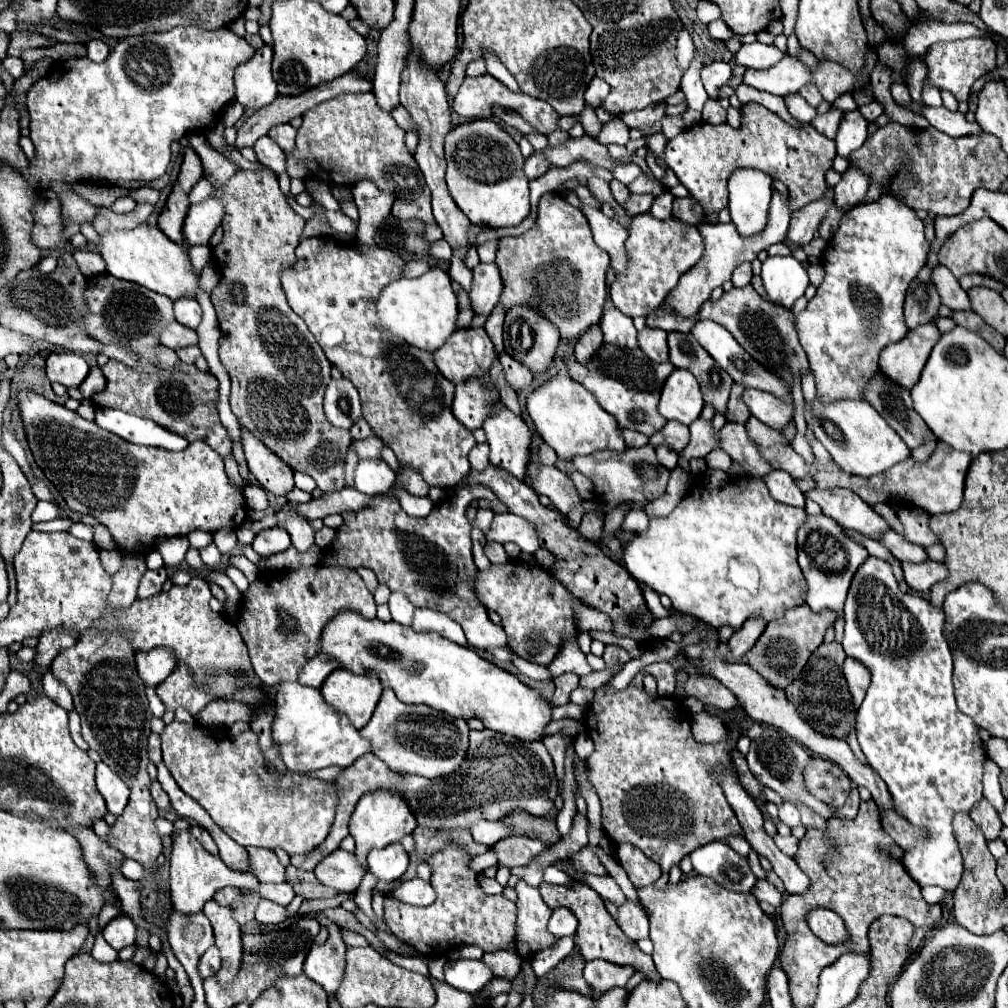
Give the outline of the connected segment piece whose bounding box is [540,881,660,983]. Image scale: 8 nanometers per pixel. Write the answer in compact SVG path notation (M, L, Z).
M578 881L574 887L560 887L560 885L550 885L550 883L542 883L540 885L540 893L542 893L542 899L550 905L550 907L568 907L568 909L574 909L574 915L578 917L578 931L576 931L576 945L580 949L580 953L592 961L592 959L604 959L604 961L610 961L614 965L628 965L628 967L634 967L636 971L644 973L646 979L654 981L654 983L660 983L660 975L654 967L654 961L650 955L642 953L638 949L638 945L628 939L624 935L624 931L618 927L618 923L612 919L612 915L606 911L604 907L604 901L600 899L600 895L590 889L584 881Z

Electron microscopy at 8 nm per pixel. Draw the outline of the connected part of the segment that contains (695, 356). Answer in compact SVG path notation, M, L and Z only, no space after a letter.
M668 333L668 347L670 363L678 369L690 371L698 379L704 403L710 403L716 407L716 411L726 413L730 387L734 383L730 375L718 367L718 363L692 333Z

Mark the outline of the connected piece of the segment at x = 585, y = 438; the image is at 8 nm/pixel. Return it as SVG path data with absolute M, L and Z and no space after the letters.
M568 375L550 377L538 389L528 391L526 395L526 411L534 423L538 435L558 453L562 459L572 459L576 455L590 455L600 449L616 449L624 451L626 443L618 435L620 427L616 419L606 413L596 397L578 381Z

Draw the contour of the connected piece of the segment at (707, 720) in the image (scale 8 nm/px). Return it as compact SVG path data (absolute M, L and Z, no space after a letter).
M708 713L694 715L692 735L694 735L694 739L698 739L698 743L720 743L720 741L730 739L726 725Z

